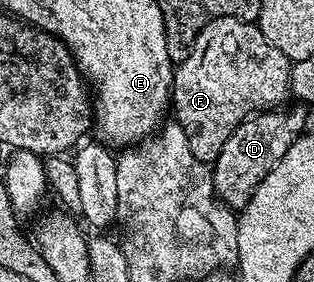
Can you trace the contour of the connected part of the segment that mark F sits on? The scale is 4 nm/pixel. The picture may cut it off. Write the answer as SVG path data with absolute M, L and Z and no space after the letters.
M221 16L205 24L188 58L174 69L172 116L174 112L173 119L188 134L192 154L213 165L236 126L256 112L281 109L292 96L291 67L291 60L264 38L257 23Z

